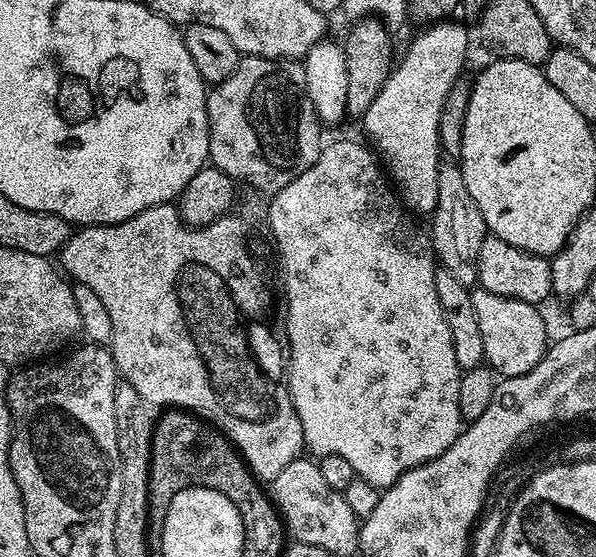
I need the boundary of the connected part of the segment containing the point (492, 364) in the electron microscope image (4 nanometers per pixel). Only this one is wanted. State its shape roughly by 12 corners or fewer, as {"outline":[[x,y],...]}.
{"outline":[[471,291],[485,364],[522,376],[551,343],[538,305]]}

